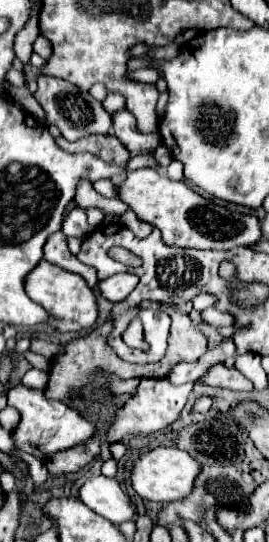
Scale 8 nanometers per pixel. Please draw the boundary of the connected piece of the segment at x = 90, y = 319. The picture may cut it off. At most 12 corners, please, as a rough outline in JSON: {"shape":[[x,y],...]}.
{"shape":[[41,260],[27,276],[29,298],[59,332],[97,320],[97,296],[73,272]]}

